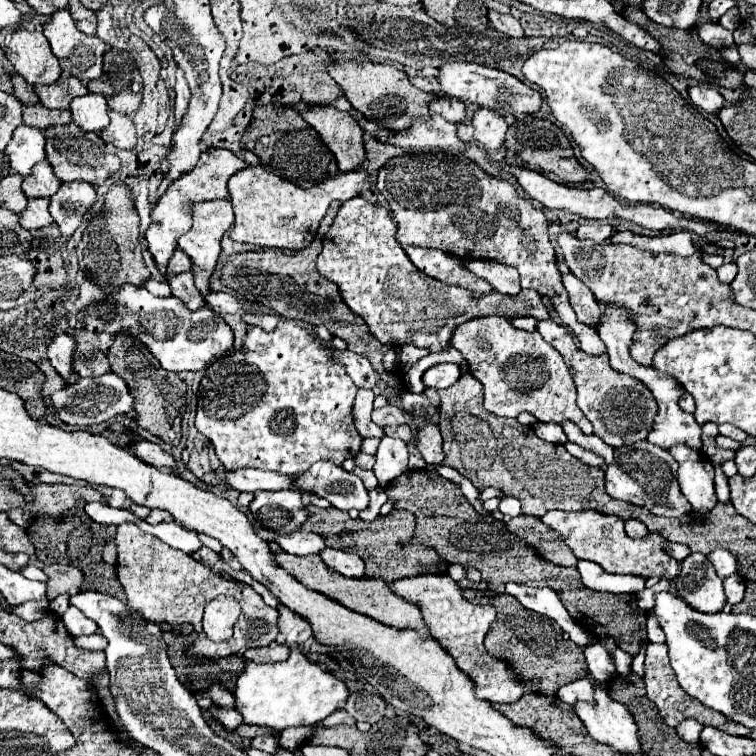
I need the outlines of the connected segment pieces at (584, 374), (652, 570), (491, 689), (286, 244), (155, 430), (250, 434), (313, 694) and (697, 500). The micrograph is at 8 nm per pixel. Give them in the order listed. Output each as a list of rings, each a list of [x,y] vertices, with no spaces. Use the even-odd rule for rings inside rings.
[[[551,319],[539,321],[537,331],[563,355],[577,385],[577,405],[585,413],[585,417],[593,423],[593,433],[597,437],[601,437],[611,447],[633,445],[637,441],[647,439],[647,435],[653,429],[653,419],[657,415],[657,401],[641,381],[615,371],[609,365],[607,353],[589,355],[581,351],[575,341],[575,335],[571,335],[571,331],[565,325],[557,325]]]
[[[583,509],[583,511],[549,511],[541,517],[545,525],[555,529],[565,543],[571,547],[575,557],[595,561],[609,573],[631,573],[641,577],[661,577],[675,579],[679,573],[679,561],[669,557],[665,551],[667,539],[661,533],[649,531],[641,539],[633,539],[625,533],[623,521],[617,515],[603,515],[599,511]]]
[[[447,573],[443,575],[415,575],[415,577],[405,577],[399,581],[389,583],[393,593],[399,597],[413,601],[421,607],[423,619],[431,629],[431,635],[439,641],[439,645],[449,651],[459,669],[465,671],[475,683],[477,683],[477,697],[489,699],[493,703],[513,703],[517,701],[523,693],[537,691],[539,681],[537,679],[523,679],[517,677],[517,673],[511,669],[507,661],[501,657],[489,655],[485,651],[483,639],[495,621],[495,609],[491,605],[475,605],[465,599],[465,589],[457,585]]]
[[[251,165],[229,179],[229,197],[235,211],[235,227],[229,231],[229,237],[239,243],[251,243],[267,249],[301,251],[315,239],[319,223],[331,201],[347,201],[361,195],[367,187],[369,177],[365,169],[337,173],[321,185],[301,189],[275,173],[265,171],[263,165]]]
[[[119,333],[117,337],[113,337],[113,345],[107,357],[111,363],[111,371],[127,381],[135,397],[137,423],[143,429],[151,431],[153,435],[161,437],[165,443],[177,445],[181,439],[181,417],[185,411],[185,389],[187,389],[185,381],[181,381],[177,373],[161,369],[161,365],[157,365],[157,359],[149,353],[149,349],[129,333]]]
[[[281,319],[277,329],[271,333],[251,327],[241,351],[219,357],[205,371],[197,393],[199,405],[195,427],[213,443],[215,453],[227,471],[253,467],[301,475],[317,461],[343,465],[345,459],[359,453],[363,437],[357,433],[353,423],[353,399],[357,385],[345,373],[343,365],[329,359],[325,347],[303,325],[305,323],[295,319]]]
[[[291,647],[289,661],[263,665],[249,661],[235,687],[235,707],[243,715],[245,723],[267,725],[275,731],[299,725],[315,725],[329,717],[333,711],[343,709],[347,697],[349,689],[345,681],[337,679],[319,663],[309,661],[299,647]]]
[[[685,445],[669,449],[673,459],[679,463],[679,485],[693,511],[705,515],[715,503],[714,469],[711,462],[699,451],[689,451]]]

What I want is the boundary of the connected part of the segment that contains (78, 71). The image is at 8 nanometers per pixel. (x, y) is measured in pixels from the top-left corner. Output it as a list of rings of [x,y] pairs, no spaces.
[[[61,9],[53,13],[47,23],[43,25],[43,33],[51,45],[53,55],[59,59],[63,73],[79,77],[81,81],[91,81],[97,79],[103,73],[103,55],[105,55],[105,43],[99,37],[89,37],[83,35],[79,29],[75,29],[73,17],[67,9]]]

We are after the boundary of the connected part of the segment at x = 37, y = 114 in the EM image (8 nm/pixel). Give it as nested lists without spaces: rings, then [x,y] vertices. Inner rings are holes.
[[[31,105],[23,107],[23,117],[29,127],[37,127],[41,131],[53,127],[53,125],[67,125],[71,123],[71,113],[69,109],[47,109],[43,105]]]

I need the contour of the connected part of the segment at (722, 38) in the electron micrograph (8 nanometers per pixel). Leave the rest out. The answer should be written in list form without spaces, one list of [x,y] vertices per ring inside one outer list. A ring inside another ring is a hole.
[[[701,23],[697,25],[697,33],[701,37],[701,41],[713,49],[727,49],[727,47],[735,47],[733,41],[733,33],[727,31],[725,27],[721,27],[719,23]]]

